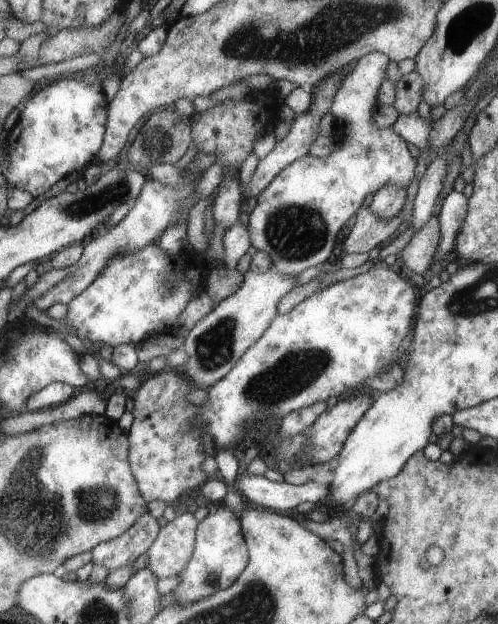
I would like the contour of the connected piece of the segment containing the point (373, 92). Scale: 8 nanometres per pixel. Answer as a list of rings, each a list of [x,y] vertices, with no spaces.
[[[373,52],[357,61],[349,75],[339,84],[339,90],[333,98],[329,112],[335,116],[339,125],[339,135],[335,137],[335,144],[340,142],[342,147],[332,152],[329,157],[318,158],[305,154],[301,158],[283,168],[273,181],[257,196],[257,204],[249,214],[250,244],[259,251],[269,254],[271,266],[277,274],[297,277],[303,270],[315,267],[321,262],[327,262],[331,252],[335,250],[335,232],[343,228],[343,224],[361,210],[365,198],[377,194],[387,184],[399,186],[407,192],[415,177],[417,165],[416,152],[409,148],[404,137],[395,134],[391,128],[377,128],[371,122],[371,116],[379,110],[381,92],[385,92],[385,80],[389,80],[389,58],[381,52]]]

